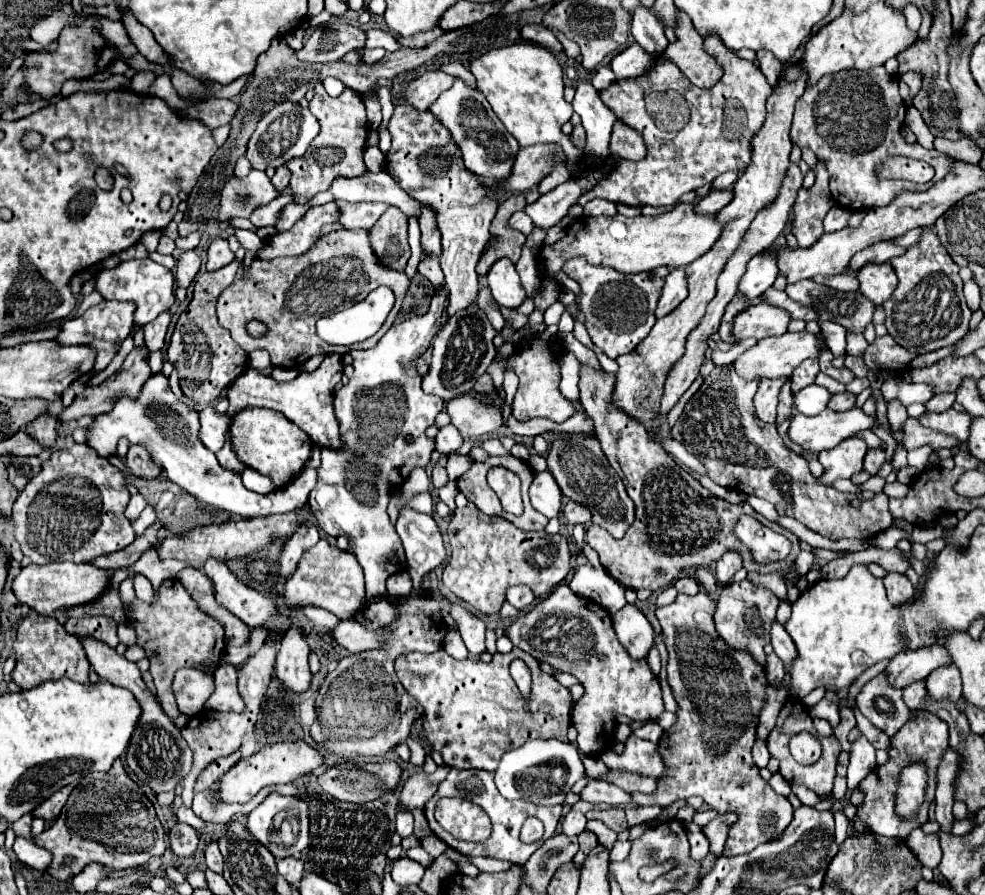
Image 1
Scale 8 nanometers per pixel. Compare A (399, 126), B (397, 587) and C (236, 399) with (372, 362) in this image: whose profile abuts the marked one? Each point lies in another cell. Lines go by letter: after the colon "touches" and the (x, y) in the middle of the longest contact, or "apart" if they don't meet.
A: touches (446, 296)
B: touches (388, 577)
C: touches (339, 427)

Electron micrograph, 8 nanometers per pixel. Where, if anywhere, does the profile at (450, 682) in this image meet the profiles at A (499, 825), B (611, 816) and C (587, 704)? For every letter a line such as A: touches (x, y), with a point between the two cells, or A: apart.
A: touches (472, 768)
B: apart
C: touches (526, 652)

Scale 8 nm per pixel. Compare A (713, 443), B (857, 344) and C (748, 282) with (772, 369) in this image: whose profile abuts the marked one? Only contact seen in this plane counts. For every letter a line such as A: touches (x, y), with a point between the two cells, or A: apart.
A: touches (742, 377)
B: apart
C: apart

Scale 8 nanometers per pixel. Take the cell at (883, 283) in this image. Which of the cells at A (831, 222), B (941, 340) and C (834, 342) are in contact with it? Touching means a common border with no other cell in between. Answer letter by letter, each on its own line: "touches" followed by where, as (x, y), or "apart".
A: apart
B: touches (897, 282)
C: apart

